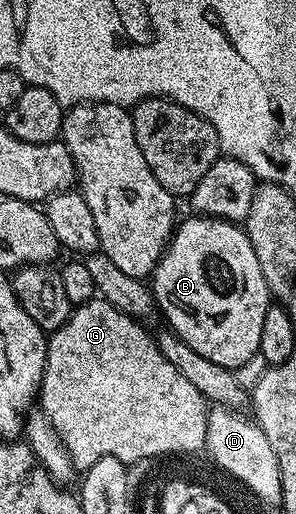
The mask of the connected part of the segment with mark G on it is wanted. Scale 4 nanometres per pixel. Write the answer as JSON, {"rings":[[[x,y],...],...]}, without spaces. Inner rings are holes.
{"rings":[[[102,298],[78,305],[71,317],[47,337],[47,357],[38,403],[47,421],[57,430],[76,469],[85,470],[97,458],[112,456],[131,465],[170,452],[204,451],[207,442],[209,401],[161,354],[156,341],[147,337],[144,325],[117,310]]]}

